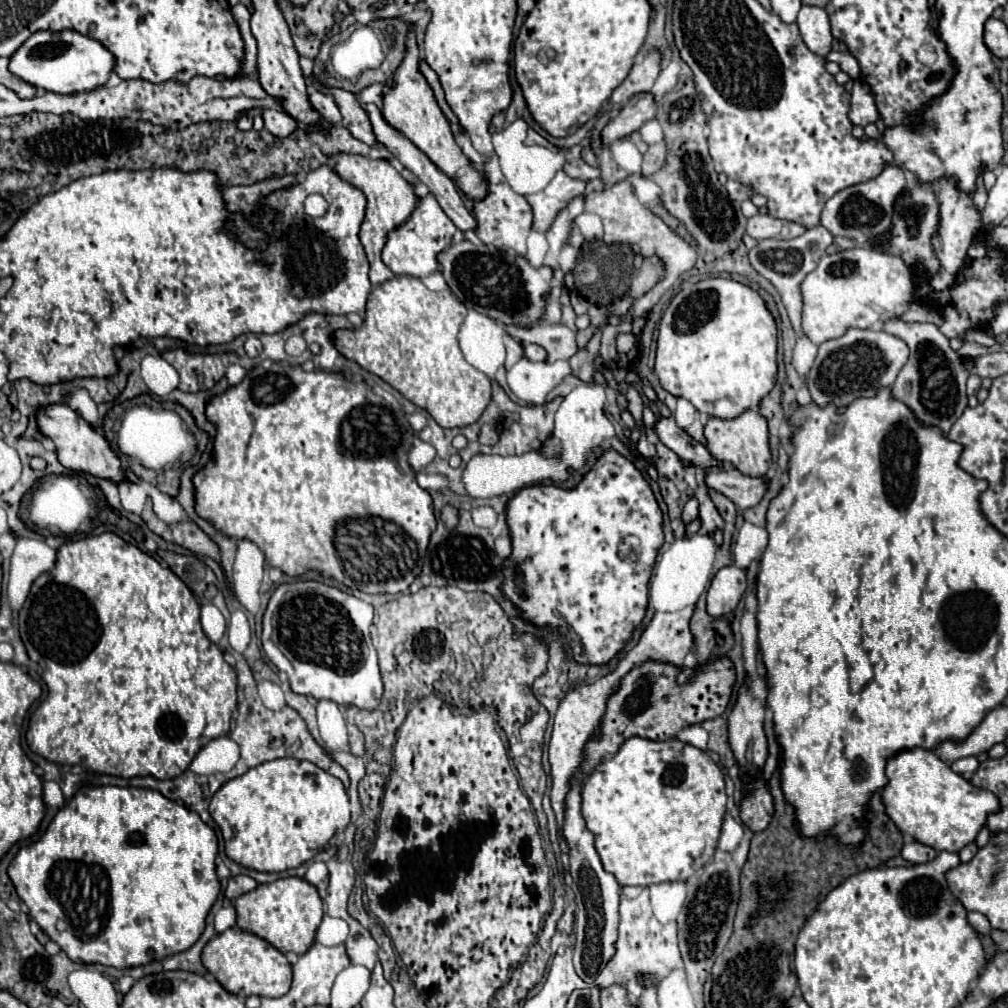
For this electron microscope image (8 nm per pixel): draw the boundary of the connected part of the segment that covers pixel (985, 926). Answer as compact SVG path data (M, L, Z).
M968 912L967 919L971 926L980 935L989 935L991 932L991 926L988 919L981 913L978 912Z

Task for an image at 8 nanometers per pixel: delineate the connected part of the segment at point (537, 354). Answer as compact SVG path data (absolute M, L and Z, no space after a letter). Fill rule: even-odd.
M525 345L525 357L529 361L545 361L547 359L547 351L539 345Z

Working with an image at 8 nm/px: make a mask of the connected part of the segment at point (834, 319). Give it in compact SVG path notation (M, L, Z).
M851 247L823 255L817 269L801 285L803 291L803 331L815 343L843 337L851 327L869 329L887 319L901 317L915 301L913 273L901 257L875 251L871 247Z

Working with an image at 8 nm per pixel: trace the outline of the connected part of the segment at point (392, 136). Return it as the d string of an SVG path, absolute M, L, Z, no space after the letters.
M359 101L359 103L363 105L363 111L369 115L369 121L371 121L371 127L373 127L373 133L375 133L375 139L377 139L381 145L385 145L385 147L393 153L395 161L399 161L405 169L409 169L409 171L417 177L417 181L425 183L425 185L431 189L431 193L437 197L441 209L447 213L447 217L449 217L461 231L473 229L473 227L475 227L475 219L473 219L473 215L465 209L465 205L463 205L463 201L461 201L461 197L459 197L459 193L457 193L457 189L455 189L455 183L453 183L421 149L417 149L403 133L399 133L397 129L393 129L393 127L383 119L381 111L377 109L377 105L365 103L365 101Z

